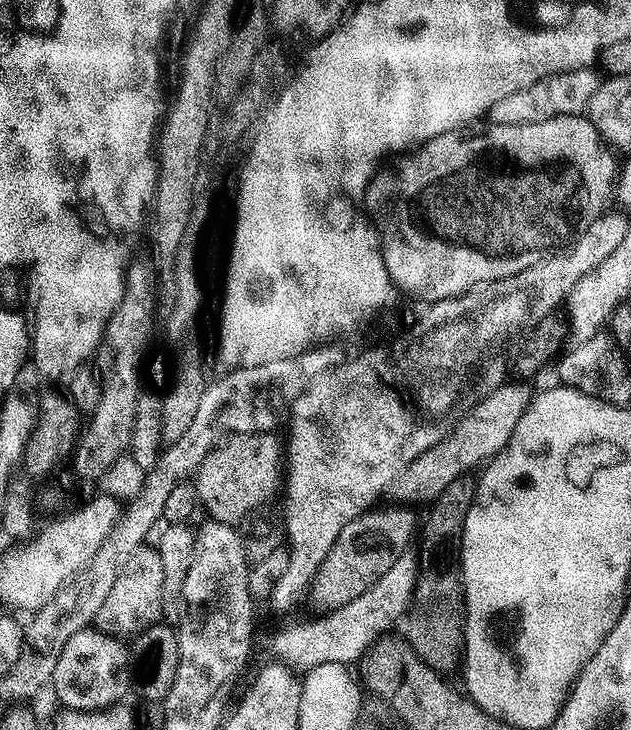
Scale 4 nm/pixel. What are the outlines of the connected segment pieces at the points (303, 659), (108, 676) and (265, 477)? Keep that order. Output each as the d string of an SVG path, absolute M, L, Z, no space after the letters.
M412 548L403 551L382 578L353 601L329 611L324 618L294 622L274 638L274 648L281 661L296 670L308 671L324 664L348 664L359 661L373 641L385 635L408 611L416 585L419 553Z
M89 626L74 634L74 638L70 638L66 646L62 646L62 654L58 654L58 666L54 666L50 688L51 691L56 691L63 707L82 712L99 712L125 699L124 695L130 692L130 652L125 645L123 648L120 644L123 643L119 639L106 636Z
M271 432L229 436L226 442L209 450L202 466L196 471L194 483L197 501L203 511L204 508L208 511L211 519L223 524L239 525L239 520L247 521L253 514L259 513L267 500L275 498L279 488L281 491L282 460L280 464L278 437Z

